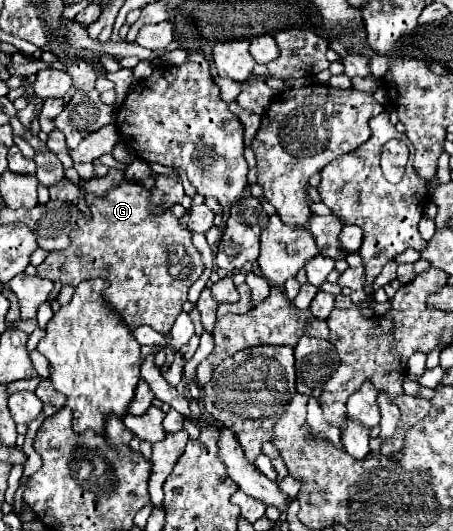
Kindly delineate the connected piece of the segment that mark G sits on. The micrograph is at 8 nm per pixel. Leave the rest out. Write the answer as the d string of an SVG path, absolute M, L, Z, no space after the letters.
M128 180L100 198L86 194L86 202L94 218L78 218L78 230L70 234L72 244L66 250L50 252L36 268L36 276L74 288L82 280L104 278L108 282L102 294L104 300L124 316L130 328L148 324L156 332L168 334L182 312L188 288L204 272L200 252L192 244L192 234L180 226L170 210L150 214L150 190Z

